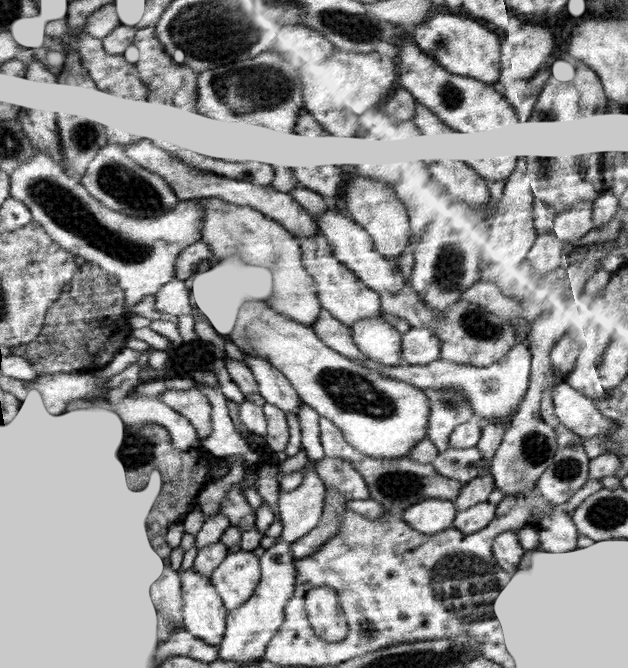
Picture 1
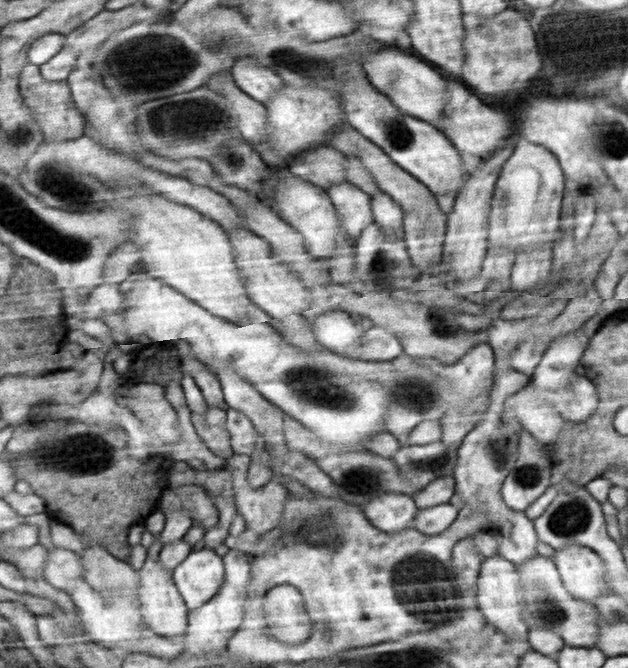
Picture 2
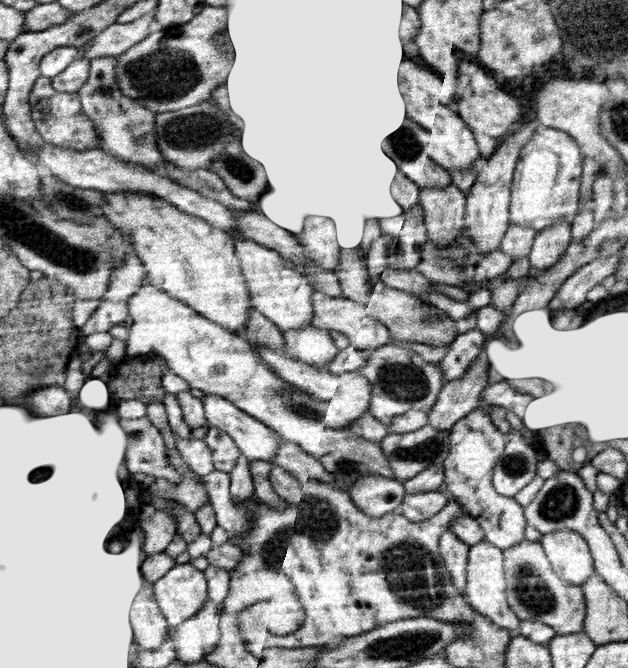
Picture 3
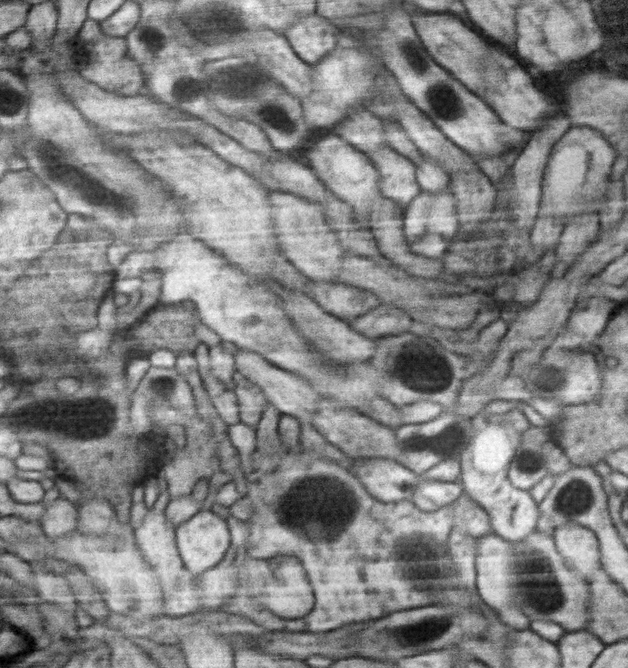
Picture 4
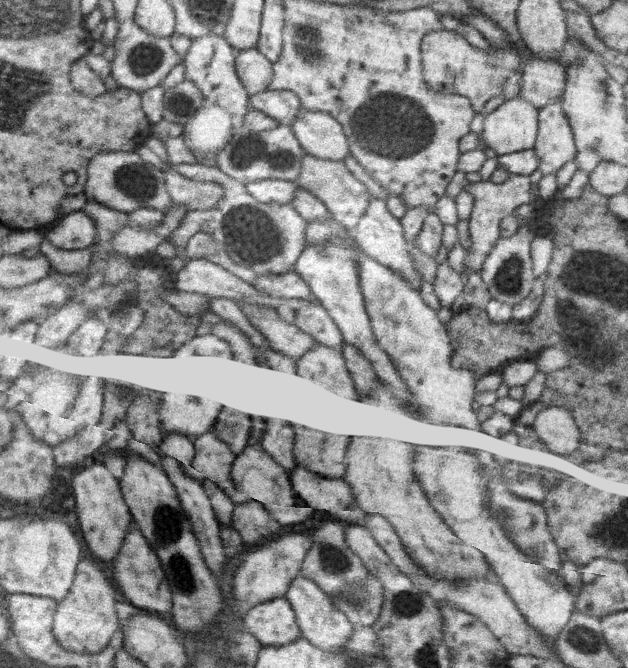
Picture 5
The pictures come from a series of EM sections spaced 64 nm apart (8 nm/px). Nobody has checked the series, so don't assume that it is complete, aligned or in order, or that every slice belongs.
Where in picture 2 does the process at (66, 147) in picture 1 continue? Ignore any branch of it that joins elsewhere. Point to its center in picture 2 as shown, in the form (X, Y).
(66, 17)

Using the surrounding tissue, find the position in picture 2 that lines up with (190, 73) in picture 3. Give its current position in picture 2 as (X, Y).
(179, 61)

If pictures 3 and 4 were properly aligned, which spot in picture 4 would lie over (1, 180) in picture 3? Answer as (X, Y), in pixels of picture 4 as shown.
(43, 121)

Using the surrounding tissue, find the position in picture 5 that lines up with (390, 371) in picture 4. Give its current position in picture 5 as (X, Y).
(283, 237)

